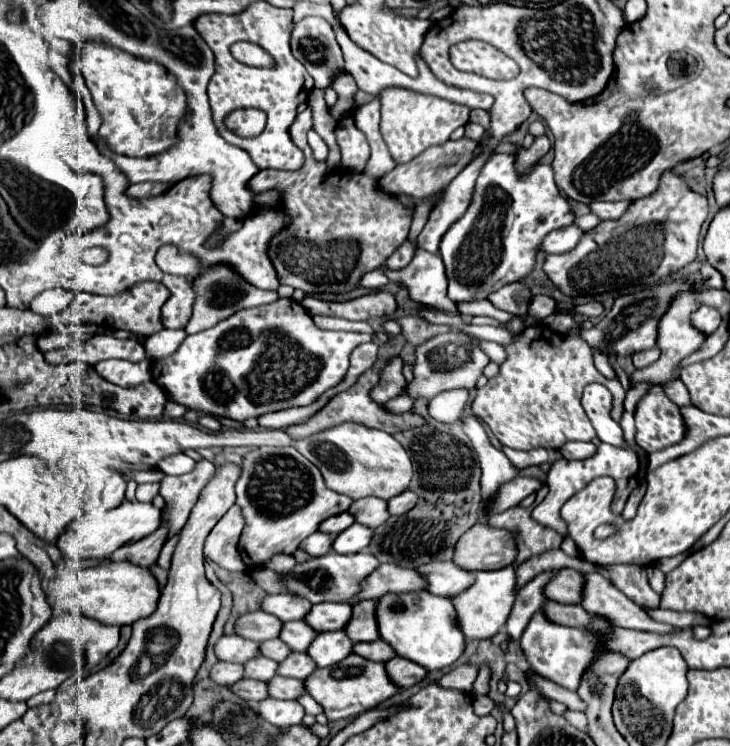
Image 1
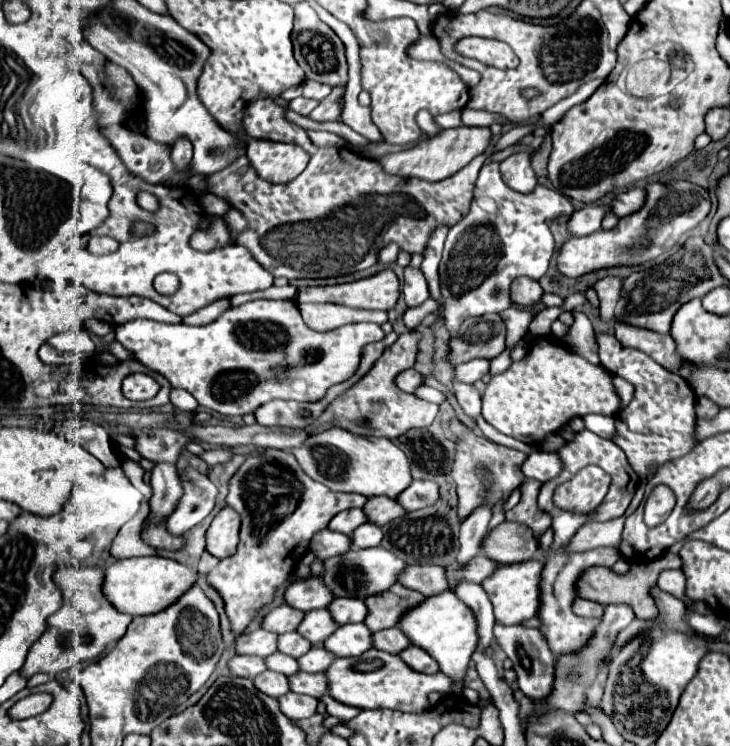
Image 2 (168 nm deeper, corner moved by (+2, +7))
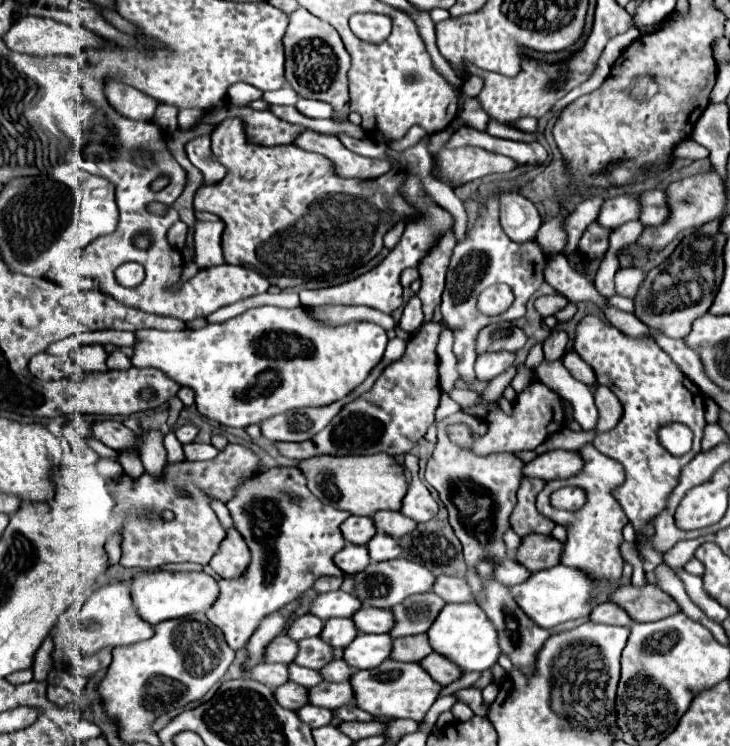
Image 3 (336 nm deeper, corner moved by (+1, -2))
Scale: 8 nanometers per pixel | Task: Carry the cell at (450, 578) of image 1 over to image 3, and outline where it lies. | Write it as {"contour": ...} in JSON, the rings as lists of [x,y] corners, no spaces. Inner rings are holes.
{"contour":[[[506,558],[506,560],[494,570],[494,576],[496,576],[496,580],[502,582],[502,584],[516,586],[516,584],[528,580],[528,576],[532,576],[532,574],[530,574],[528,568],[524,568],[518,560]]]}

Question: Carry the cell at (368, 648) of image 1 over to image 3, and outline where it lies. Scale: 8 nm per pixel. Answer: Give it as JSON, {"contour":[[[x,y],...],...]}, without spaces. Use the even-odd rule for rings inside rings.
{"contour":[[[426,634],[402,636],[402,638],[394,640],[394,650],[392,650],[390,658],[398,660],[398,662],[420,662],[432,652],[434,650],[432,650]]]}

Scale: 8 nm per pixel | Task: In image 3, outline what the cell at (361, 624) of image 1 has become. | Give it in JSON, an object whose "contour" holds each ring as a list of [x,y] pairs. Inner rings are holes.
{"contour":[[[432,592],[428,594],[416,594],[404,600],[402,604],[394,606],[392,612],[396,616],[396,626],[392,628],[392,636],[410,636],[410,634],[422,634],[428,632],[440,610],[444,608],[444,600]]]}

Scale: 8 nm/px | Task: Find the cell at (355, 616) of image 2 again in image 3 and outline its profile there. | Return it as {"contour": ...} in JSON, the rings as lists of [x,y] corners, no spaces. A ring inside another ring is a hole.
{"contour":[[[362,608],[352,616],[356,622],[356,628],[360,632],[372,632],[372,634],[382,634],[390,632],[396,624],[394,616],[390,610],[380,610],[380,608]]]}

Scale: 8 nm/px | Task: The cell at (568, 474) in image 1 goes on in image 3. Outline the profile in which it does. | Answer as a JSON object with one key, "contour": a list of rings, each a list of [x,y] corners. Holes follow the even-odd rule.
{"contour":[[[586,444],[578,452],[585,461],[580,474],[576,474],[572,478],[564,478],[564,480],[558,478],[558,480],[546,482],[544,490],[536,498],[536,506],[544,516],[554,520],[556,524],[566,526],[566,530],[568,530],[568,540],[566,540],[566,548],[562,554],[562,564],[582,568],[592,578],[596,578],[600,582],[602,580],[614,582],[622,576],[624,560],[620,554],[620,546],[624,542],[622,528],[628,524],[628,518],[624,516],[624,510],[620,508],[620,504],[612,498],[610,490],[624,482],[624,468],[618,460],[612,460],[612,458],[600,454],[592,444]],[[564,486],[576,486],[576,488],[584,490],[588,496],[586,506],[580,510],[558,510],[558,508],[554,508],[550,504],[550,494],[556,492],[558,488],[564,488]]]}

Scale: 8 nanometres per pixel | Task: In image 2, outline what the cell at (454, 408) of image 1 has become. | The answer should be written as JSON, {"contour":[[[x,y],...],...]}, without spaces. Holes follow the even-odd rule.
{"contour":[[[473,359],[469,363],[463,363],[463,365],[455,367],[453,381],[459,381],[459,383],[475,383],[487,371],[489,371],[489,361],[487,359]]]}

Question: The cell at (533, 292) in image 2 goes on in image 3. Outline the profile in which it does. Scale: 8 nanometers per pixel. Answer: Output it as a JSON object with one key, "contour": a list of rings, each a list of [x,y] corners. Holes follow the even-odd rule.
{"contour":[[[550,294],[550,296],[540,296],[534,306],[542,316],[554,316],[558,310],[562,310],[568,304],[568,300],[560,294]]]}

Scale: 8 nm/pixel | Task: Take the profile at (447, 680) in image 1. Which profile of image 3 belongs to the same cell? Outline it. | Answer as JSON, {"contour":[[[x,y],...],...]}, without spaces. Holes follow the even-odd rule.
{"contour":[[[386,660],[372,670],[358,670],[352,674],[350,684],[356,694],[357,707],[377,718],[412,718],[416,722],[422,722],[428,708],[436,702],[442,690],[442,686],[432,676],[428,676],[428,672],[418,662],[406,664],[396,660]]]}

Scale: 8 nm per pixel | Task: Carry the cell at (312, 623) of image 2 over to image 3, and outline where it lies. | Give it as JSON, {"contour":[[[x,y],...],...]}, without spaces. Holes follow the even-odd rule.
{"contour":[[[336,618],[336,620],[326,620],[320,636],[332,648],[346,648],[358,634],[360,634],[360,630],[354,626],[354,622],[350,618]]]}

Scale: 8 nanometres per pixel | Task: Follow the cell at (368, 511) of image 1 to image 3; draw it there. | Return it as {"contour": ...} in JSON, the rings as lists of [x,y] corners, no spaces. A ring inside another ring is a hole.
{"contour":[[[382,510],[382,512],[376,512],[372,518],[376,522],[378,532],[384,532],[384,534],[388,534],[392,538],[406,536],[408,532],[412,532],[416,528],[416,522],[412,518],[408,518],[408,516],[404,516],[402,512]]]}

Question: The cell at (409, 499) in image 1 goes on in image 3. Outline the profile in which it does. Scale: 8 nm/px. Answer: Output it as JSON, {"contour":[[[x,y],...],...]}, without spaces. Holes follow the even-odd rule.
{"contour":[[[412,478],[408,492],[402,500],[400,512],[416,522],[428,522],[428,520],[432,520],[432,516],[436,516],[438,502],[432,498],[432,494],[428,492],[428,488],[424,486],[424,482],[420,478]]]}

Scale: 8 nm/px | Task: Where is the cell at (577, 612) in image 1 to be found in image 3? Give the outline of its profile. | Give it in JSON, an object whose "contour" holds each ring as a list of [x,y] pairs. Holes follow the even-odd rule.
{"contour":[[[604,602],[600,606],[596,606],[590,614],[592,622],[600,622],[600,624],[616,624],[616,626],[632,626],[632,618],[624,612],[624,608],[620,608],[614,602]]]}

